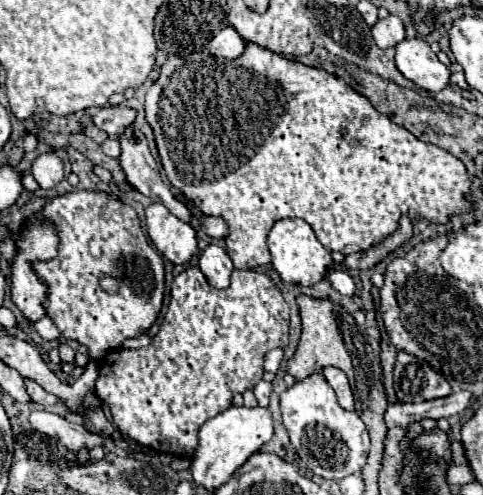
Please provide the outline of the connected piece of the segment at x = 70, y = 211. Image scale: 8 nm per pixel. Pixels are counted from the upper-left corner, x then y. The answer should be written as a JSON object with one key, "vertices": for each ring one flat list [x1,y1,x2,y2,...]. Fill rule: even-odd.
{"vertices":[[74,191,60,197,54,197,38,217,46,217,54,221,60,237,58,257,46,263,36,265,36,273,48,285,48,299,46,299,46,313,58,325,60,333,66,339,74,339,88,347,92,359,100,359,106,351,118,349,126,339,140,337,146,333,162,307,164,295,164,261,156,253,156,249,148,243,142,233,140,219,130,205,124,205,118,199,108,197,106,193,96,191],[102,275,112,275,118,279,120,289,118,293,110,295,98,287,98,279]]}

